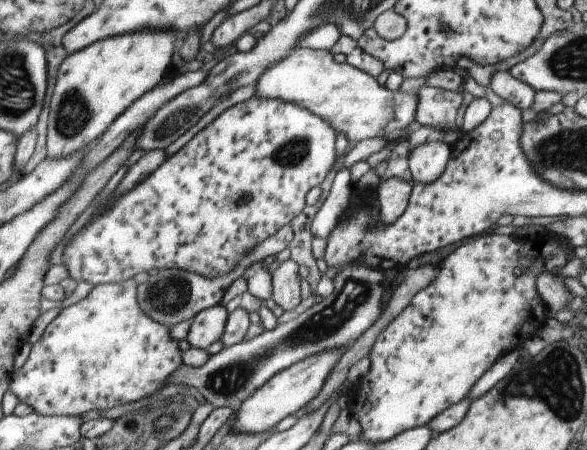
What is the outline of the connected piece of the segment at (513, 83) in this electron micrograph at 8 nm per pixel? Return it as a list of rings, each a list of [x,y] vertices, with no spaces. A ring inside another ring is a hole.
[[[497,72],[489,86],[497,95],[518,106],[520,110],[529,109],[533,105],[536,91],[528,83],[515,79],[510,72]]]

